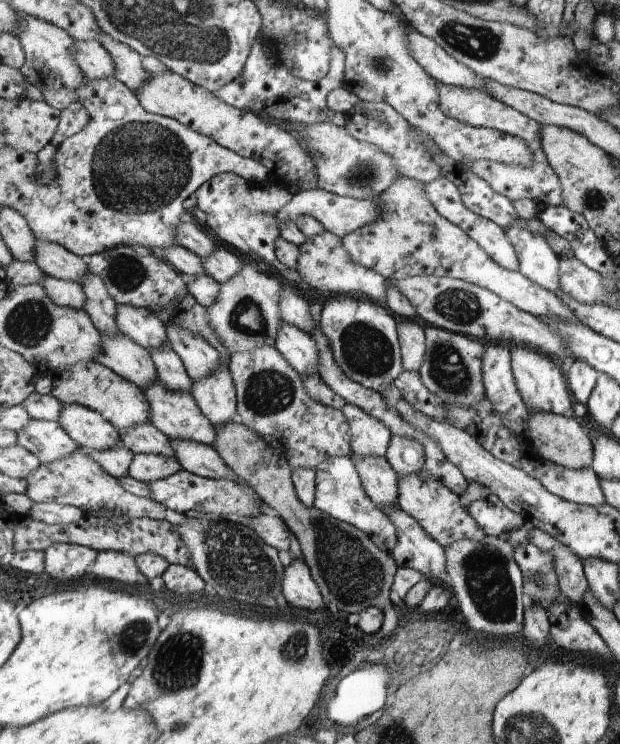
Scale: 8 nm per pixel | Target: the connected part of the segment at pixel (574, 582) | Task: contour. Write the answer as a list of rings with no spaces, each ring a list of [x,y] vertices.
[[[527,522],[526,525],[530,530],[529,541],[553,555],[553,564],[562,592],[573,604],[578,604],[585,591],[590,588],[584,571],[584,560],[556,536],[533,526],[531,522]]]

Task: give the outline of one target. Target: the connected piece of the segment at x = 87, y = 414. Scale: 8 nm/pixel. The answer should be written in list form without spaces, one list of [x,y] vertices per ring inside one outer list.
[[[63,404],[61,426],[85,451],[104,451],[123,445],[121,430],[99,411],[82,404]]]

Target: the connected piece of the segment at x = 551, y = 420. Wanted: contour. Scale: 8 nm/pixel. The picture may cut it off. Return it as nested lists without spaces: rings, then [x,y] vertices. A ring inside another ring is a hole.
[[[530,411],[527,438],[533,452],[545,460],[566,466],[570,469],[591,467],[594,461],[594,442],[591,434],[581,428],[581,424],[573,418],[566,418],[557,413]]]

